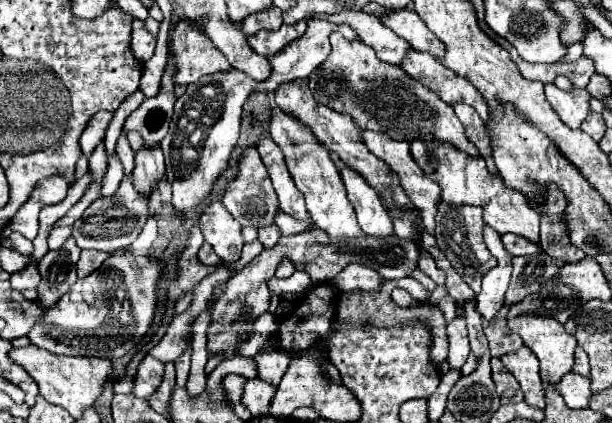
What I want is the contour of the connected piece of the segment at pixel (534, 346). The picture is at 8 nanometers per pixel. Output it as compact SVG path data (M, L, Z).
M526 313L526 315L518 315L518 317L510 319L508 327L514 333L518 333L522 337L524 345L538 357L538 361L540 361L540 377L542 377L544 383L554 385L556 381L560 381L560 377L564 377L566 373L572 371L576 339L564 331L560 321L550 319L550 317L538 317L538 315Z

